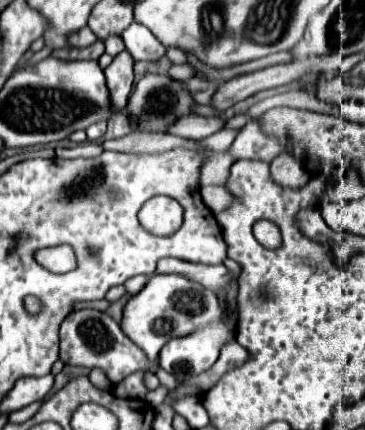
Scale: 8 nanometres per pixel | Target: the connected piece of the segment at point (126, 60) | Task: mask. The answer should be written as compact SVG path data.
M127 51L115 55L113 63L105 69L109 101L113 111L121 111L127 105L131 87L133 87L133 59Z

